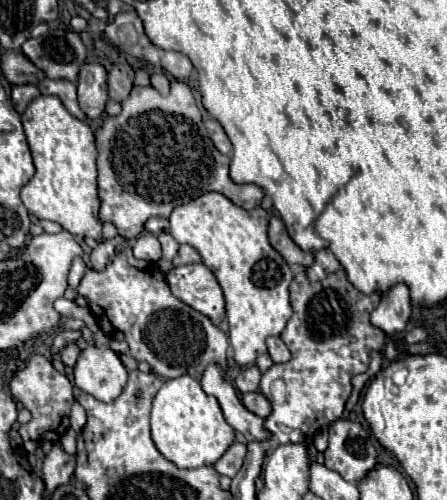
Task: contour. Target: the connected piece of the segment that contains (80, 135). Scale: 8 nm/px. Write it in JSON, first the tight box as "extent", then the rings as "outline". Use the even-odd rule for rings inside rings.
{"extent":[20,95,106,243],"outline":[[[54,95],[36,97],[22,113],[22,125],[36,165],[34,177],[20,191],[26,209],[38,219],[60,223],[72,235],[92,237],[98,243],[104,243],[106,239],[102,237],[102,223],[98,217],[98,149],[90,125],[70,115]]]}

